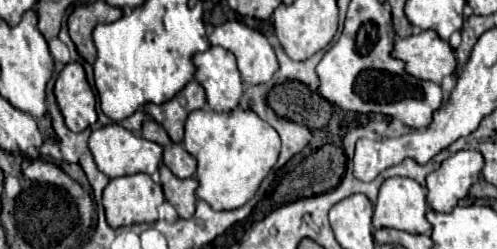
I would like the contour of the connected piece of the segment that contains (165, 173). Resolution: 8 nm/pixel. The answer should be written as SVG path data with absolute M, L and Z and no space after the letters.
M164 164L159 167L159 175L160 184L162 190L164 190L166 200L176 206L180 218L190 218L194 214L194 208L196 208L196 188L198 188L198 180L196 178L180 180Z

